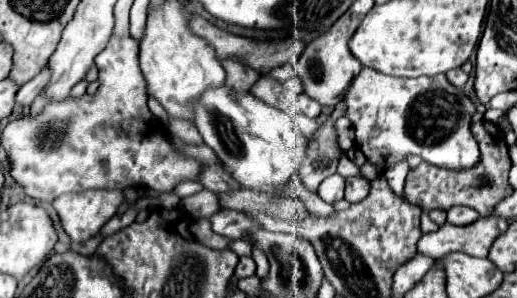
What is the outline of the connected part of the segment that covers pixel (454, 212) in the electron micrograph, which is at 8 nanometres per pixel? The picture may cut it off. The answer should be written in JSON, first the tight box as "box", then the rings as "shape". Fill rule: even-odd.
{"box":[447,206,479,226],"shape":[[[453,206],[447,210],[447,222],[455,224],[455,226],[467,226],[467,224],[475,222],[477,218],[479,218],[479,214],[469,206]]]}

